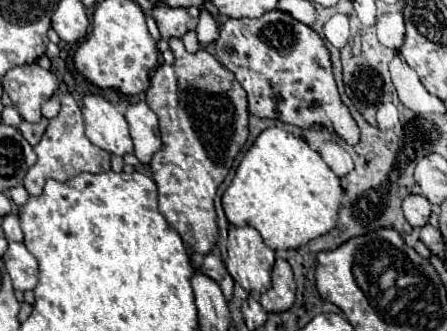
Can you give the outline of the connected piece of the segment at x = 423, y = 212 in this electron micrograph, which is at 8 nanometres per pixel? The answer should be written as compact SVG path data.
M409 195L407 199L403 199L403 211L411 227L423 227L427 225L431 215L431 203L421 195Z

